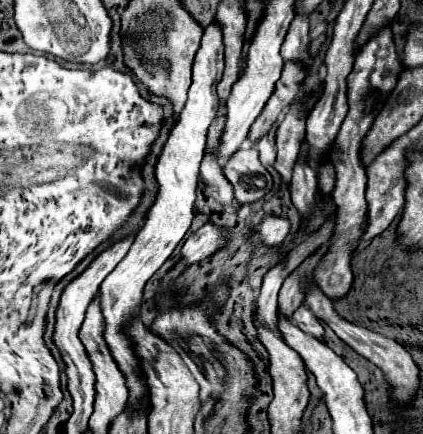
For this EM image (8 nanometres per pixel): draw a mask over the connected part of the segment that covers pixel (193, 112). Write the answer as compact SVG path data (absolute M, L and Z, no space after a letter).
M213 20L205 30L203 30L203 38L199 44L199 50L195 54L193 60L193 84L189 88L189 100L181 112L181 118L177 122L177 126L171 130L171 136L159 156L159 162L155 166L155 176L157 176L157 184L159 184L159 194L155 204L149 210L149 216L145 220L145 226L137 232L135 242L131 246L131 250L127 252L127 256L115 266L115 270L103 280L101 284L101 310L103 310L103 318L105 318L105 340L111 348L113 358L117 360L121 372L127 378L127 388L129 388L129 400L141 400L143 394L149 394L149 386L145 380L145 374L141 370L141 364L137 360L137 356L133 354L131 342L125 336L125 324L129 322L131 316L139 314L139 306L141 306L141 298L143 298L143 288L147 284L147 280L163 266L163 262L171 256L171 252L175 250L175 246L183 240L183 236L187 234L191 220L193 220L193 210L195 210L195 190L197 190L197 182L199 182L199 166L203 160L203 152L205 152L205 144L207 144L207 130L211 126L211 122L217 116L217 108L219 108L219 100L217 100L217 84L223 76L223 68L225 68L225 56L221 56L223 52L223 42L221 42L221 28L217 28L217 20Z

